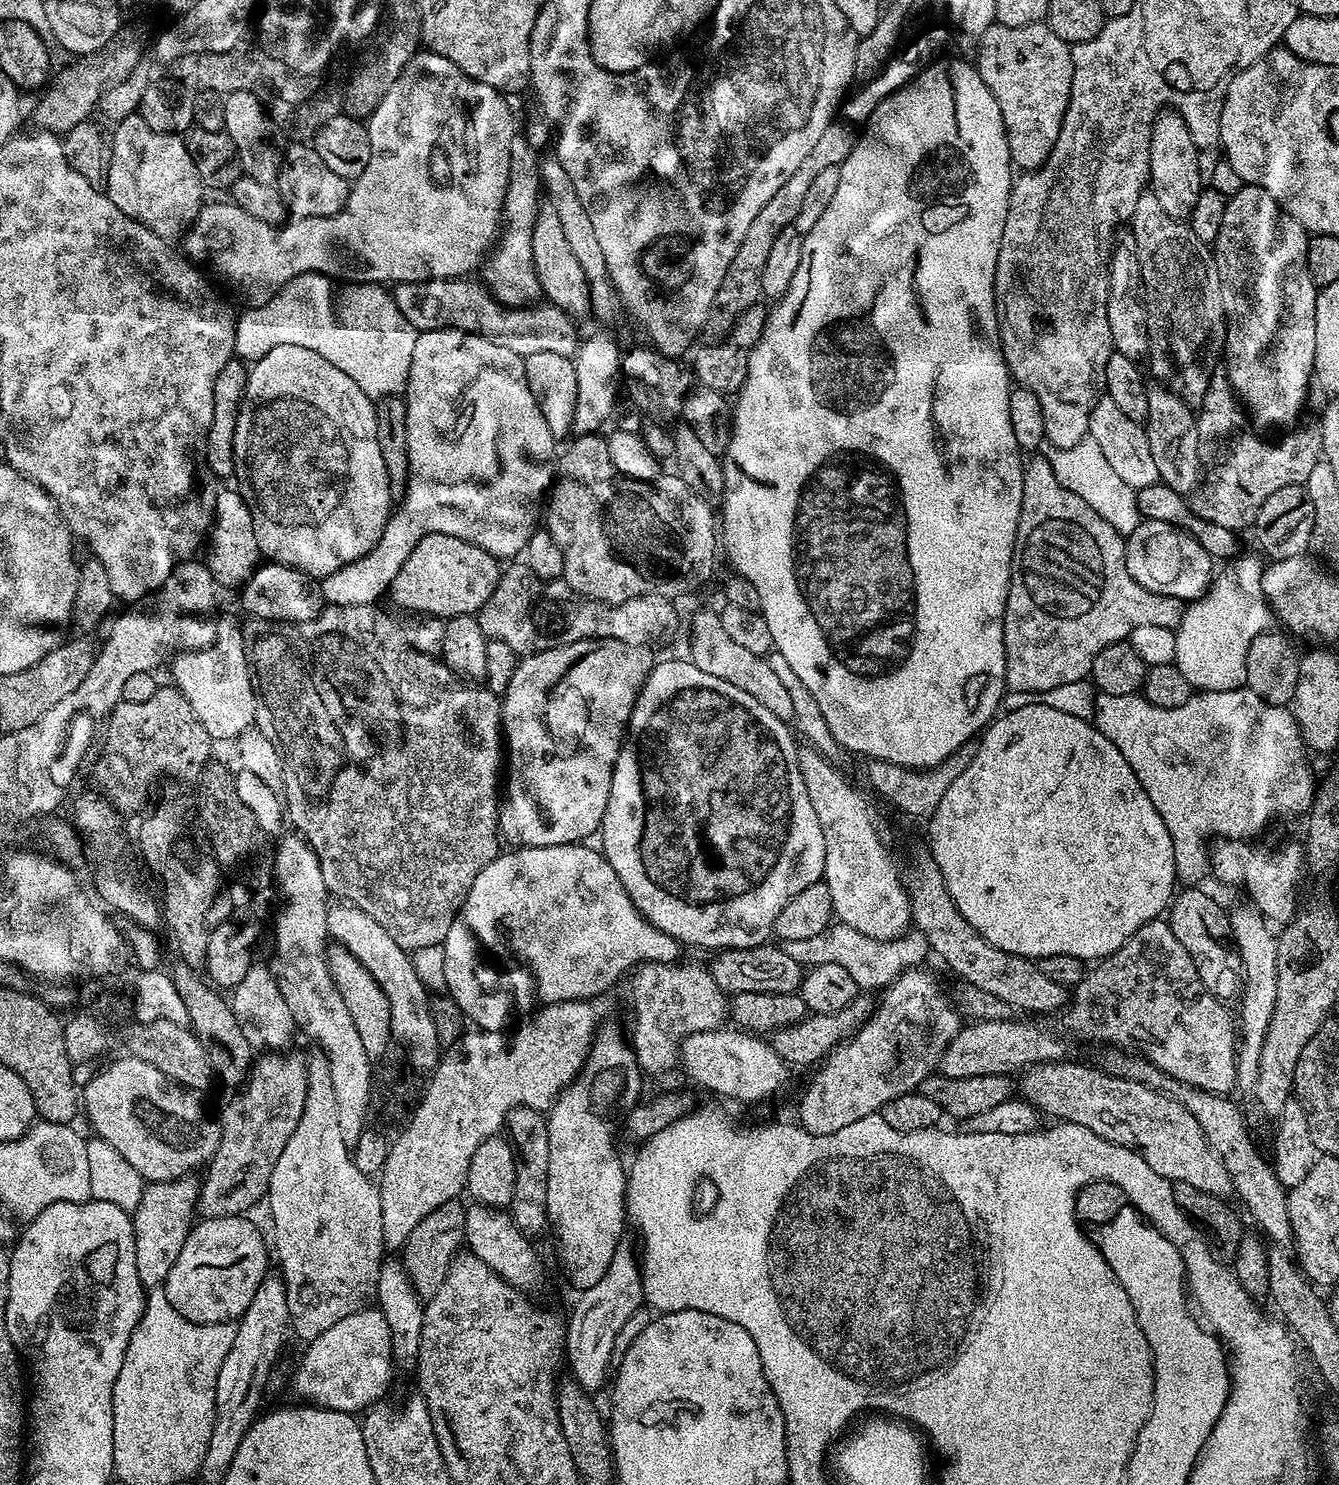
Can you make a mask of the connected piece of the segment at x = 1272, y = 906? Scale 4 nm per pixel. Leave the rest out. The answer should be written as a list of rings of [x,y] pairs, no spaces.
[[[1220,838],[1212,846],[1213,874],[1224,884],[1244,888],[1245,894],[1252,899],[1249,900],[1251,907],[1265,920],[1283,926],[1296,915],[1296,891],[1300,888],[1300,879],[1306,876],[1304,850],[1299,843],[1288,844],[1285,848],[1259,848],[1256,842]]]

